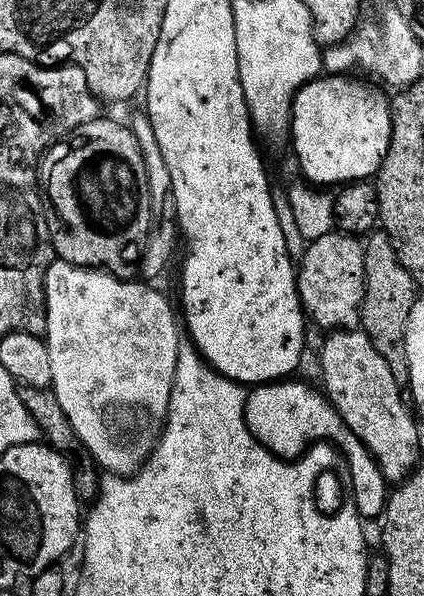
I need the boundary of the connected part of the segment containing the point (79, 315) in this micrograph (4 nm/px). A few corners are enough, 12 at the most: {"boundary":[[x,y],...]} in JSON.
{"boundary":[[60,258],[51,387],[98,469],[131,476],[165,428],[169,300]]}

